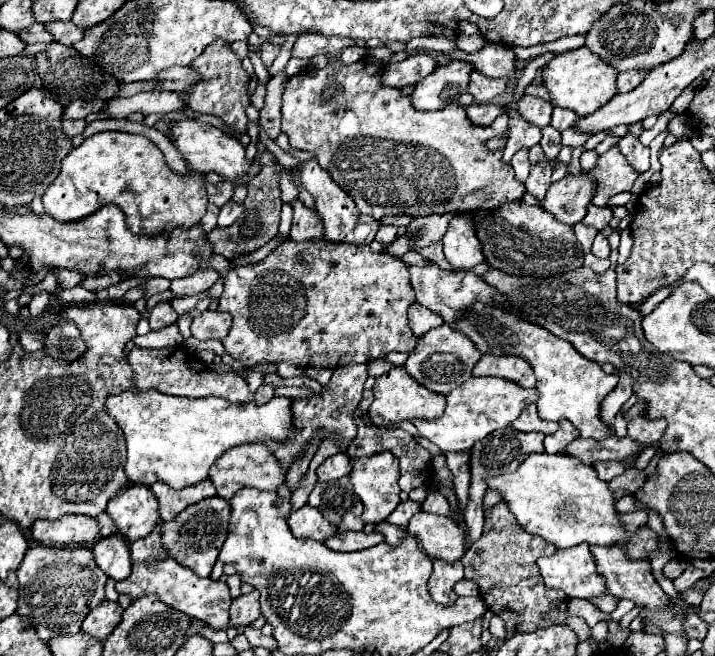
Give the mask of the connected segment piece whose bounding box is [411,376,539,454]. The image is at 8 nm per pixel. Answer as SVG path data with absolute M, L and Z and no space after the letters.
M471 376L467 382L463 382L459 388L451 390L447 394L447 408L441 418L435 420L411 420L419 432L421 438L427 438L433 442L443 454L447 452L463 452L471 450L477 440L483 440L487 434L499 428L507 428L519 412L531 404L537 402L537 390L531 388L527 392L525 388L519 388L517 384L509 384L509 380L503 378L475 378Z

